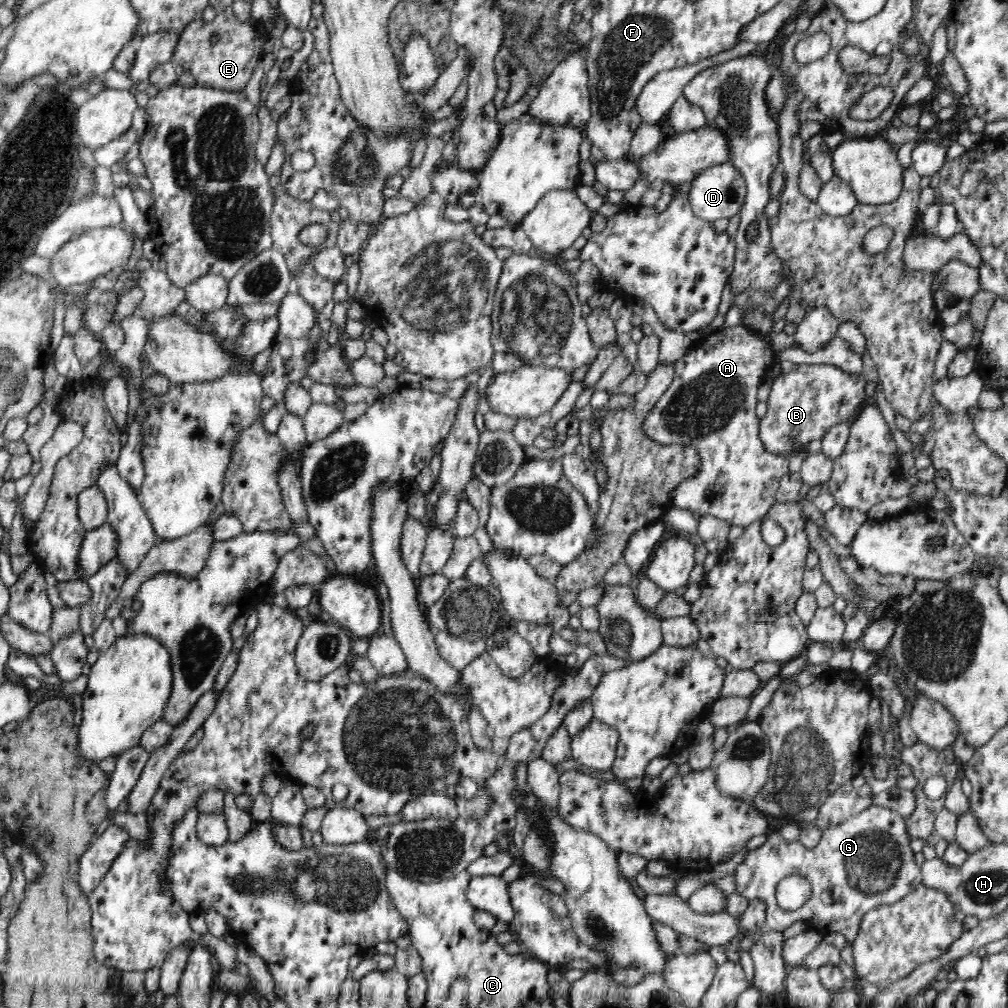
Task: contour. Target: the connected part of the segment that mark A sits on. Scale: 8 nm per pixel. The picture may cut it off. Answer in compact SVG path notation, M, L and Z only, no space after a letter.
M722 328L720 332L708 336L702 344L692 344L694 348L690 348L678 362L674 362L674 382L668 386L668 390L664 391L664 394L656 401L654 407L650 409L647 417L643 422L644 434L648 438L651 438L654 442L659 442L662 446L668 446L668 444L682 444L690 445L696 449L697 456L700 457L700 462L697 463L697 470L693 471L692 476L682 479L680 485L672 490L672 503L671 506L680 507L680 509L691 510L692 512L698 512L698 514L708 514L722 520L728 520L732 525L741 526L741 528L749 527L756 521L762 521L764 517L767 517L768 509L776 502L776 491L779 488L780 480L788 474L788 460L789 457L784 454L772 454L763 445L763 441L759 435L760 417L756 414L756 392L762 384L762 378L766 374L766 370L770 370L770 366L774 364L774 357L776 352L773 350L772 344L766 344L762 340L750 340L750 334L748 332L732 332L732 328Z

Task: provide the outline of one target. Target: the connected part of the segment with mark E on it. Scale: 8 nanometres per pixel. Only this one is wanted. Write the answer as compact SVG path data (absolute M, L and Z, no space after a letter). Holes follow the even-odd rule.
M232 7L219 8L211 22L194 21L179 32L179 42L175 46L172 62L180 62L184 71L194 76L196 83L218 90L243 92L252 74L256 74L256 66L260 66L261 58L266 53L261 41L261 22L254 18L242 23L232 11ZM218 36L219 40L212 44L210 38Z

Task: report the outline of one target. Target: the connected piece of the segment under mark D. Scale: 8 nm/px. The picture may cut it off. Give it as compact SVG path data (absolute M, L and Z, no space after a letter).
M729 160L704 169L692 182L688 194L693 214L704 221L714 223L720 219L732 219L739 215L746 202L747 186L742 173Z

